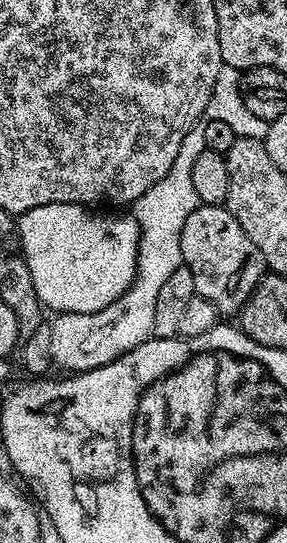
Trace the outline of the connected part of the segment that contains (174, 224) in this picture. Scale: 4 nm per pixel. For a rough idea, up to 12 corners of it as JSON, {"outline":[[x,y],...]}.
{"outline":[[186,132],[170,172],[134,204],[136,278],[98,312],[51,321],[50,354],[93,370],[151,337],[158,291],[201,205]]}

